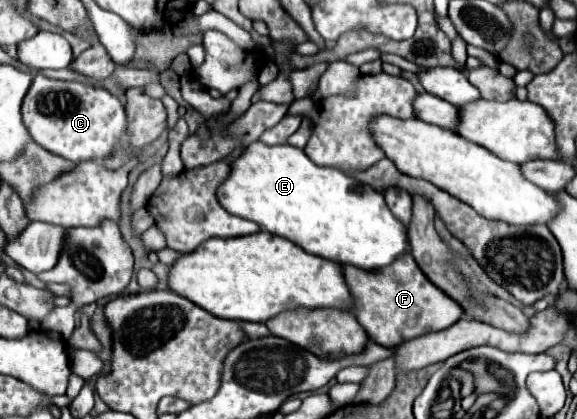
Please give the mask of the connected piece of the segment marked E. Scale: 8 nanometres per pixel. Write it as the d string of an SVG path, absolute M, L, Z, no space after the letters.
M260 140L248 144L242 150L240 158L236 158L236 162L232 160L230 174L226 176L224 184L220 184L220 188L216 190L216 198L226 212L238 218L252 220L262 230L282 236L310 254L316 254L340 264L352 264L362 270L384 268L396 256L408 250L406 228L404 224L400 224L400 220L396 220L390 214L384 202L384 196L380 192L352 180L338 168L316 166L300 148L294 148L290 144L266 146Z

